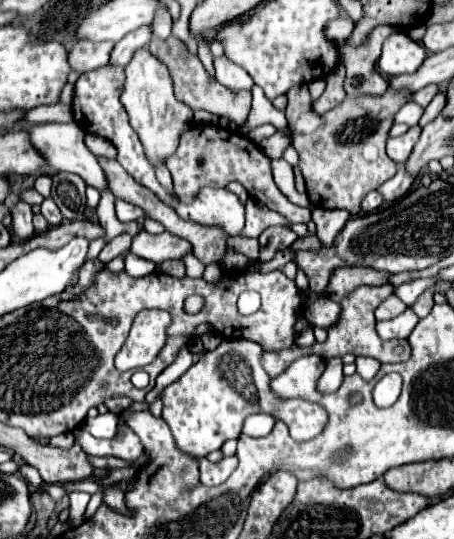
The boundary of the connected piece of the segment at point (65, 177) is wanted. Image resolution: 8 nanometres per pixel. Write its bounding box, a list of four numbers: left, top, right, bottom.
[52,173,86,219]

